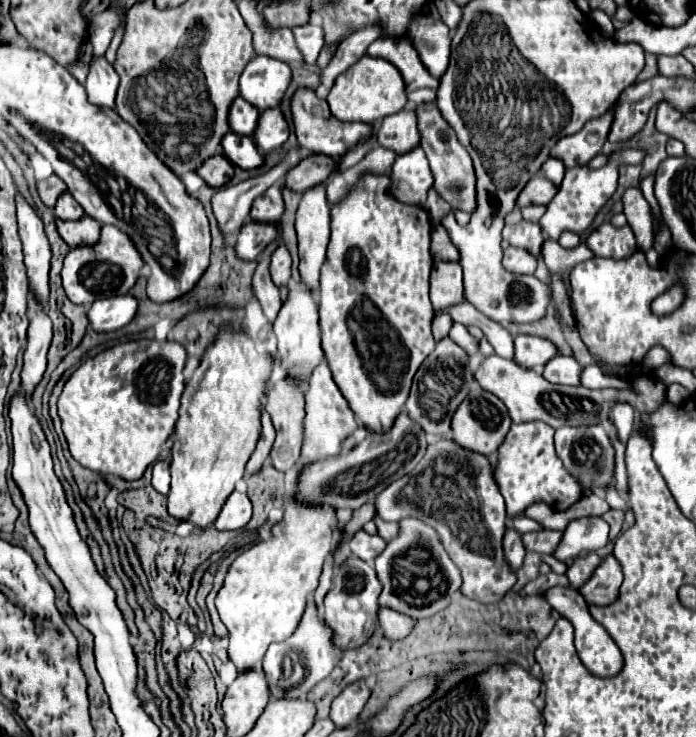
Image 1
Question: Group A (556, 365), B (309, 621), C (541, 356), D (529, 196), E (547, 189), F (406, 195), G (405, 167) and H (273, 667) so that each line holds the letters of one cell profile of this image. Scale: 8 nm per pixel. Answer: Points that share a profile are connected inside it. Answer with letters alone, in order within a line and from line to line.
A
B H
C
D E
F G

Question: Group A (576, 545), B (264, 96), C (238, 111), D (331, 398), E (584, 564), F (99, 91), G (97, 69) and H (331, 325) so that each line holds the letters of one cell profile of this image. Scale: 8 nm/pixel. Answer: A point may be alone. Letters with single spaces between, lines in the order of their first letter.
A
B
C
D
E
F G
H

